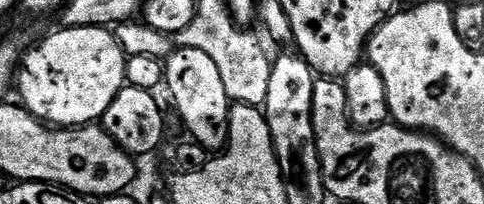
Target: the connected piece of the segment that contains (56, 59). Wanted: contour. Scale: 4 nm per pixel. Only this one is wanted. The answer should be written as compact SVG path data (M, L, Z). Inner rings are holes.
M81 25L62 28L41 46L38 44L24 54L19 70L20 100L38 121L53 127L80 127L100 122L115 95L127 84L127 55L108 28Z

